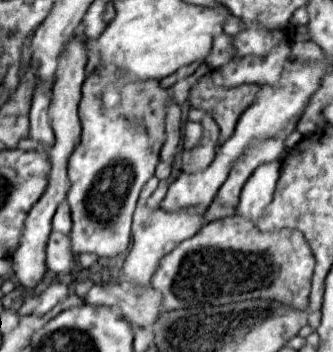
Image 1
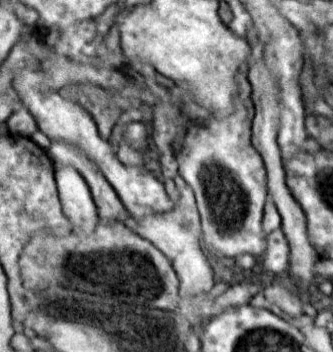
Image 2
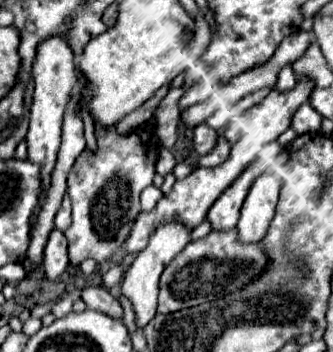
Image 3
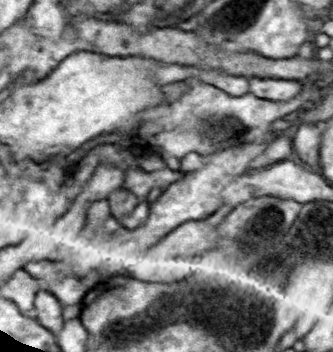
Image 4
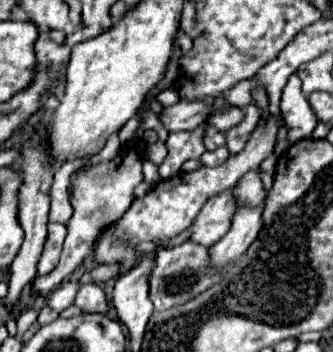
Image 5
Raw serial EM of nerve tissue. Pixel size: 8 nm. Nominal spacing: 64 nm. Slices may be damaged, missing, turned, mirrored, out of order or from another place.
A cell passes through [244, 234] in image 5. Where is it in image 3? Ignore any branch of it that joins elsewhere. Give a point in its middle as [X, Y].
[260, 207]

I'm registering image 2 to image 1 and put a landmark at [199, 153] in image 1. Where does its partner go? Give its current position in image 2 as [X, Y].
[133, 153]

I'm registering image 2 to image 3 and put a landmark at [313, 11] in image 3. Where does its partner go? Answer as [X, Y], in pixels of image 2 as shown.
[16, 14]

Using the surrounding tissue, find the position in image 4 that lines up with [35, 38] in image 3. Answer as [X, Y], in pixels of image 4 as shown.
[74, 8]

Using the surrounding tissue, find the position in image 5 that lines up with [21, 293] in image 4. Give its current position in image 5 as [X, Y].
[321, 76]

